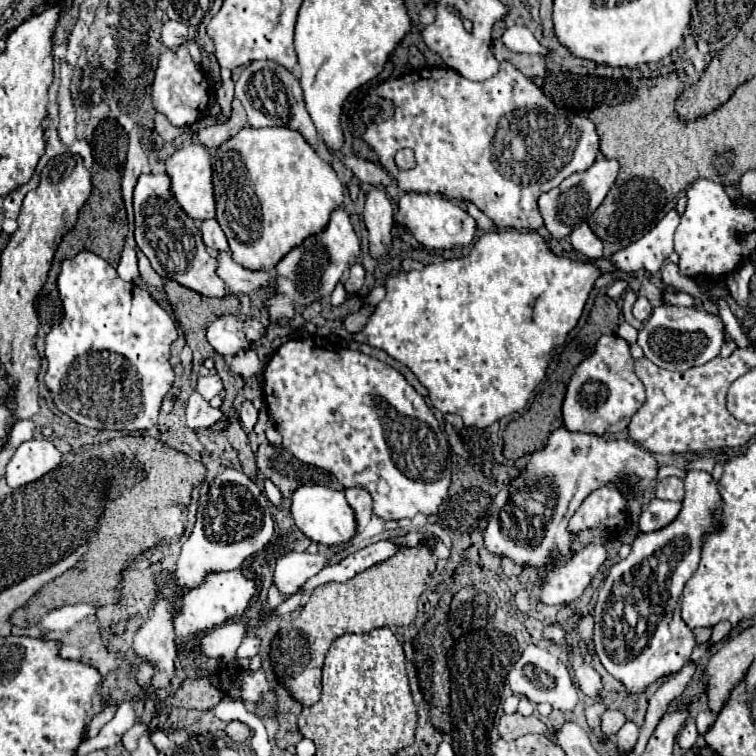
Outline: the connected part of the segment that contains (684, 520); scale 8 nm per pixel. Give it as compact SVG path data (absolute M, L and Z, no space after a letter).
M704 470L688 472L684 478L684 484L686 484L686 496L682 500L684 506L682 506L678 518L670 526L656 530L654 534L640 534L632 542L630 556L616 562L610 568L610 572L604 580L604 586L602 586L604 592L598 592L598 602L594 606L596 654L602 662L602 666L624 684L624 690L628 692L628 696L638 696L638 694L646 692L656 680L676 674L688 662L692 650L696 648L692 630L680 618L680 596L682 596L684 584L698 568L702 534L718 528L712 514L720 502L720 494L718 494L718 486L716 486L712 474L704 472Z

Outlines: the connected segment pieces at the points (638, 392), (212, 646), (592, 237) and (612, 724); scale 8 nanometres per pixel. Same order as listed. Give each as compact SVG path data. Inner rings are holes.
M618 334L602 336L596 342L594 354L578 364L568 382L562 406L564 426L574 432L590 432L598 436L616 434L628 426L632 414L644 404L644 398L644 386L634 374L630 344Z
M242 618L238 622L222 624L200 638L200 652L206 656L222 656L224 660L236 660L236 650L248 632L248 622Z
M586 222L570 234L570 244L586 258L602 258L602 240L590 230Z
M606 710L602 714L602 732L606 736L614 736L624 724L624 714L620 710Z

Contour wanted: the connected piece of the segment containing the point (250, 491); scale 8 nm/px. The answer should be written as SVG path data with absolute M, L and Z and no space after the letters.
M226 468L216 478L202 482L196 524L184 542L176 562L176 578L182 588L198 586L208 572L240 568L246 558L264 550L274 536L272 504L262 490L240 470Z

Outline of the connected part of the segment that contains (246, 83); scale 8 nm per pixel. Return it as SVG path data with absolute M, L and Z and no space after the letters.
M252 62L246 66L236 82L236 98L242 102L248 114L250 126L290 126L298 130L314 148L318 148L320 138L316 134L314 122L310 120L298 78L276 62Z

